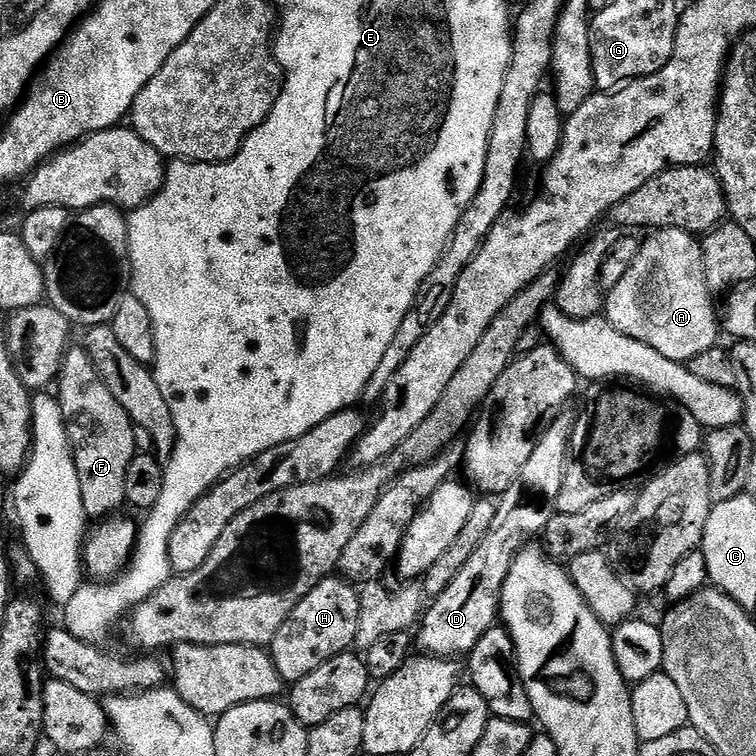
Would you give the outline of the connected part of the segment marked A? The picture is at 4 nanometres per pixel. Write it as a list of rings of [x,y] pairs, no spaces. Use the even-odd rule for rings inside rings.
[[[661,228],[649,236],[652,237],[641,243],[638,258],[634,258],[634,266],[630,266],[622,282],[618,282],[618,286],[607,293],[606,319],[622,334],[638,342],[646,342],[646,346],[658,350],[662,358],[687,362],[718,344],[718,308],[712,305],[714,296],[708,291],[700,240],[693,233],[677,228]]]

